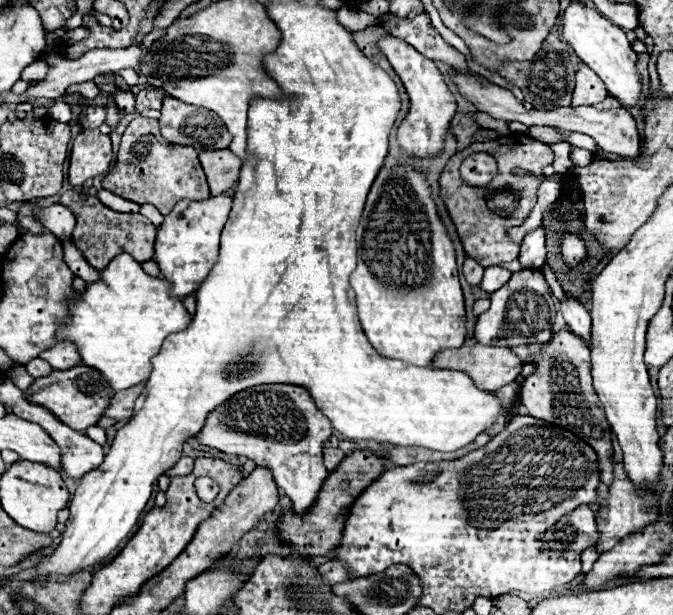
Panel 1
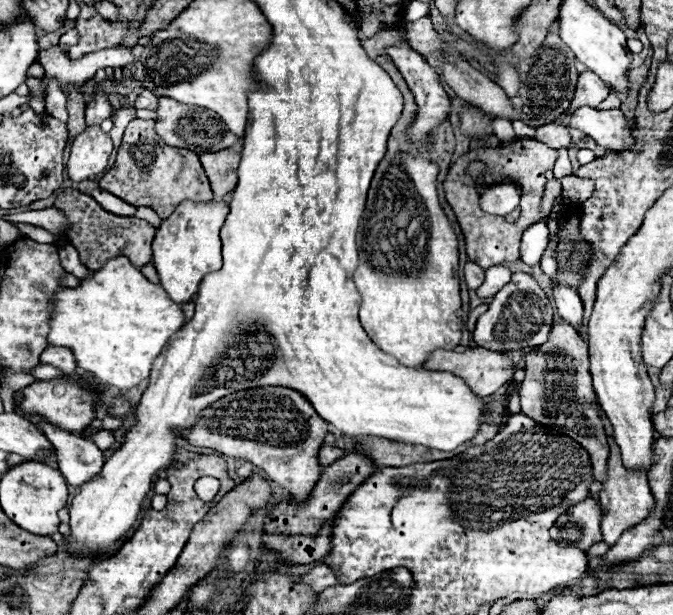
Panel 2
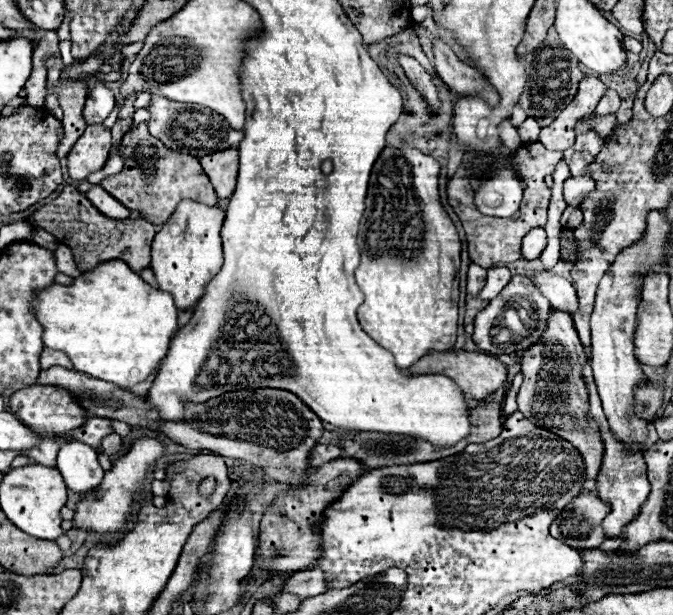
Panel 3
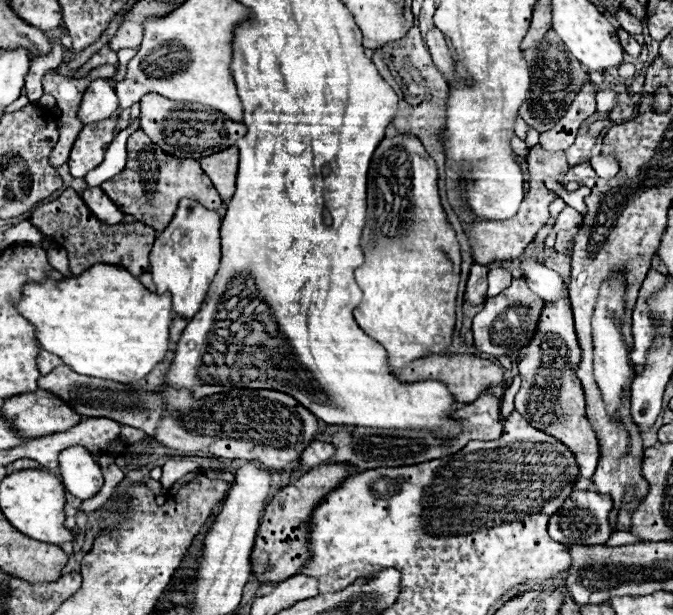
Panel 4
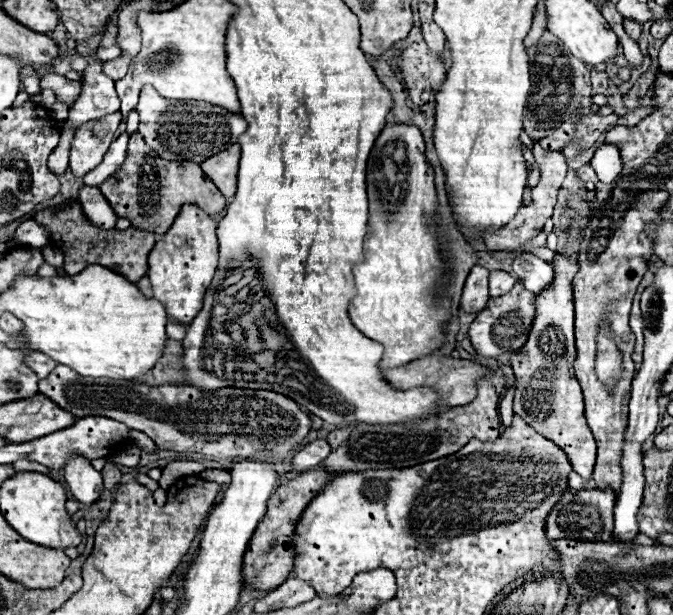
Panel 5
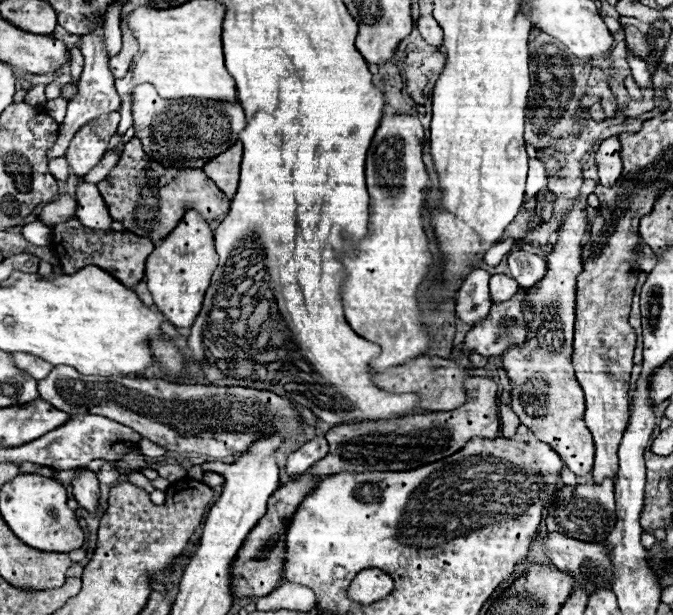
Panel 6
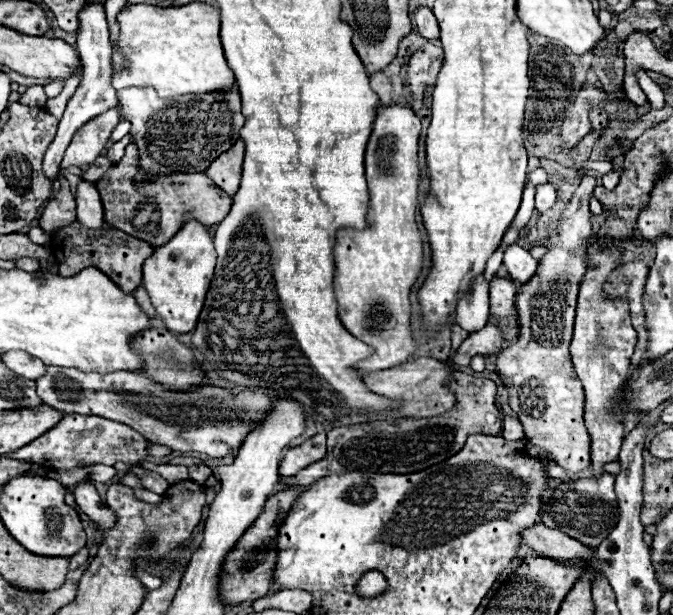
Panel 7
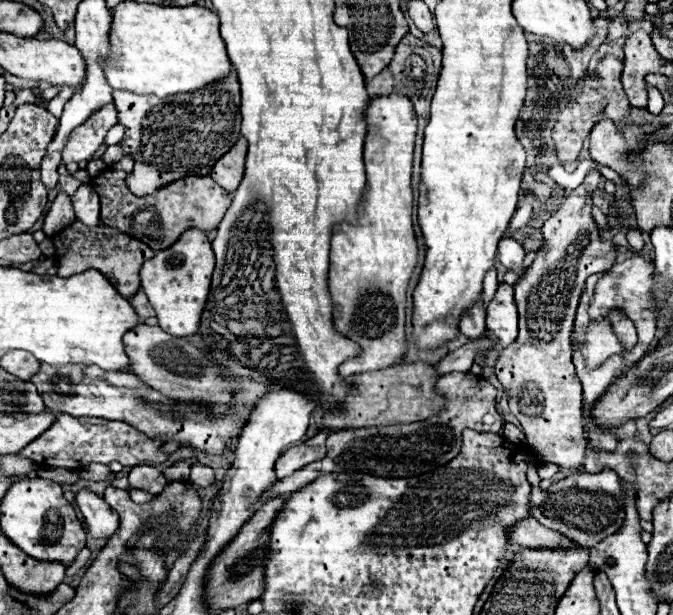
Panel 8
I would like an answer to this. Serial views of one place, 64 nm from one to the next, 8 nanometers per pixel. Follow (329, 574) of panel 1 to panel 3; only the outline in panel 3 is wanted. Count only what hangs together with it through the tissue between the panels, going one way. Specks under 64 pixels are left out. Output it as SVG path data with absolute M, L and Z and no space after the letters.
M302 570L302 572L294 572L280 588L282 592L292 592L300 598L310 598L310 596L318 596L326 590L326 582L324 582L324 572L322 570Z

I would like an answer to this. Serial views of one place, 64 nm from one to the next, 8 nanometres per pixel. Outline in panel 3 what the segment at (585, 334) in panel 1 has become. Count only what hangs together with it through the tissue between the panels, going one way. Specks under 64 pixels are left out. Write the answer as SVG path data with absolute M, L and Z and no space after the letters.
M540 272L532 278L532 282L542 292L542 296L548 298L548 302L554 308L562 308L562 310L574 314L574 310L576 310L576 290L566 278L550 274L550 272Z

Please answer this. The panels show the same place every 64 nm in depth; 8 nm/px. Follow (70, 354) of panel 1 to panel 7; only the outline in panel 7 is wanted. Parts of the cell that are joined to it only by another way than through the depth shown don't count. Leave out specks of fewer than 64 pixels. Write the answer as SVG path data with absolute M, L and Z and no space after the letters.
M6 352L6 354L2 354L2 362L12 372L16 372L18 376L28 378L28 380L36 380L36 378L44 376L44 372L46 372L46 366L40 360L36 360L34 356L28 356L26 352Z

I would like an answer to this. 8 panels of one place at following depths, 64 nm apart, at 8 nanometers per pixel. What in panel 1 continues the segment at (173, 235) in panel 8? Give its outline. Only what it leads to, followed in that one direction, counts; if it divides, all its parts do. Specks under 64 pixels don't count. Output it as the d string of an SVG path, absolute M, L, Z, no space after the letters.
M136 116L122 134L116 164L104 176L102 188L136 204L154 204L162 216L170 214L174 204L184 198L188 200L210 198L208 182L198 162L198 152L188 146L176 146L166 142L160 136L158 120L142 116Z

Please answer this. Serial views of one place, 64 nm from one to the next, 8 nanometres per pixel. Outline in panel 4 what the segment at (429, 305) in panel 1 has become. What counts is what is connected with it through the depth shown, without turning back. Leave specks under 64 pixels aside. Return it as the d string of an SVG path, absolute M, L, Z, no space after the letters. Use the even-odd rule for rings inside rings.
M402 132L396 136L384 136L372 156L368 170L368 214L362 232L362 250L366 260L356 268L356 282L364 296L354 308L354 320L370 338L376 338L386 348L388 364L392 368L406 366L430 354L440 354L452 342L460 276L460 248L454 230L446 222L436 180L436 164L424 152L420 140ZM398 184L406 186L406 190L394 190Z

